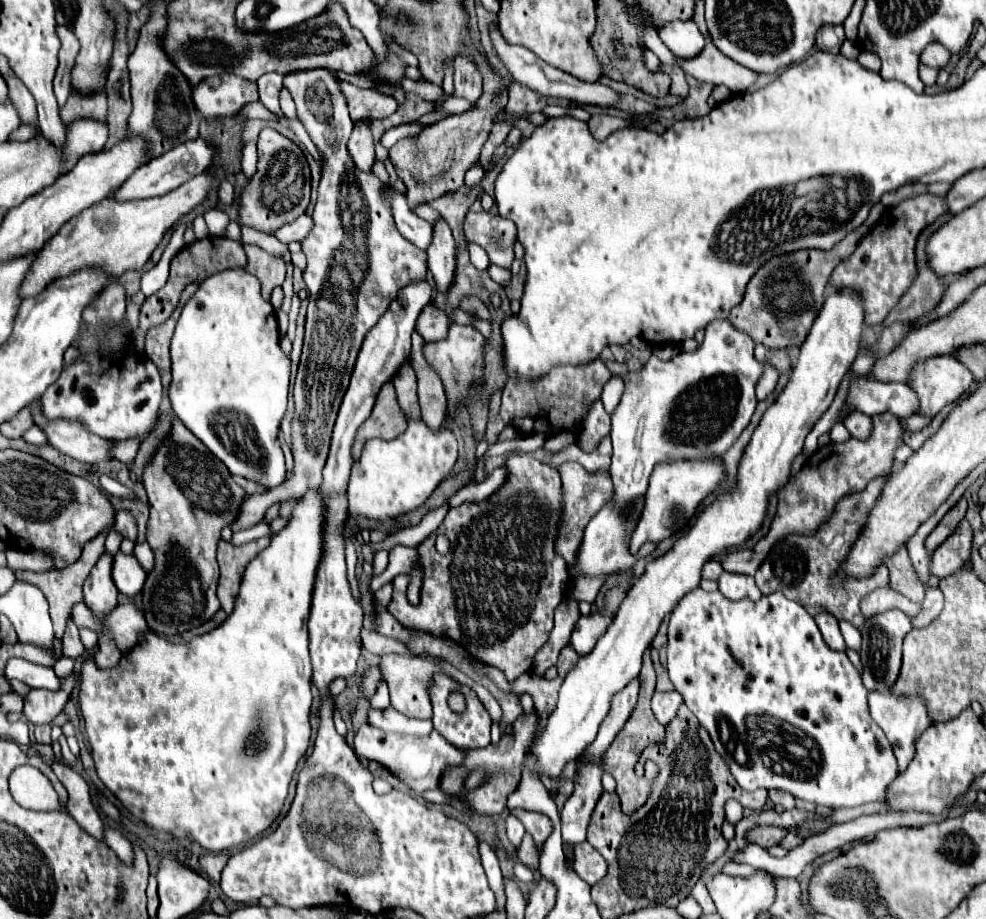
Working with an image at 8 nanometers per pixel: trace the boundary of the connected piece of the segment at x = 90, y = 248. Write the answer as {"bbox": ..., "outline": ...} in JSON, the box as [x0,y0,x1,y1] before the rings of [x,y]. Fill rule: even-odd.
{"bbox":[22,171,212,297],"outline":[[[204,171],[202,175],[196,175],[194,179],[186,181],[184,185],[172,189],[166,195],[160,197],[148,197],[148,199],[134,199],[134,201],[116,201],[106,199],[102,203],[96,203],[94,207],[78,213],[68,223],[72,227],[62,227],[38,253],[30,273],[24,279],[22,285],[22,297],[34,297],[38,295],[52,279],[72,275],[72,271],[90,269],[90,267],[102,267],[106,269],[106,275],[112,279],[120,277],[126,271],[142,269],[146,261],[150,259],[152,251],[162,241],[164,233],[170,231],[180,223],[184,215],[194,211],[198,205],[202,205],[212,189],[212,173]]]}

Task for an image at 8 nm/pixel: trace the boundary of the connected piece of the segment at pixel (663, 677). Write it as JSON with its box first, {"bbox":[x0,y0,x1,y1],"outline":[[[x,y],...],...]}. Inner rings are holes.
{"bbox":[656,665,674,691],"outline":[[[658,665],[656,671],[658,671],[658,685],[656,685],[656,689],[658,689],[658,691],[672,691],[674,685],[672,685],[672,681],[668,679],[666,669],[664,669],[662,665]]]}

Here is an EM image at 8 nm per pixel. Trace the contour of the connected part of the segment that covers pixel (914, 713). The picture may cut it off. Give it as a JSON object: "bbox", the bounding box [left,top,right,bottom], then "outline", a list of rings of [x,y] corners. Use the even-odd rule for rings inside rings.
{"bbox":[868,693,932,773],"outline":[[[870,693],[868,695],[868,705],[870,705],[870,713],[872,719],[880,725],[880,729],[884,731],[886,739],[890,741],[894,755],[900,763],[900,773],[906,771],[908,763],[914,757],[914,745],[918,741],[918,737],[932,725],[932,719],[928,717],[928,709],[926,709],[926,701],[922,697],[902,697],[902,695],[890,695],[890,693]]]}

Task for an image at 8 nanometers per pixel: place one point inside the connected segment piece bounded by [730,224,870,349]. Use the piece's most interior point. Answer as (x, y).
(782, 300)

